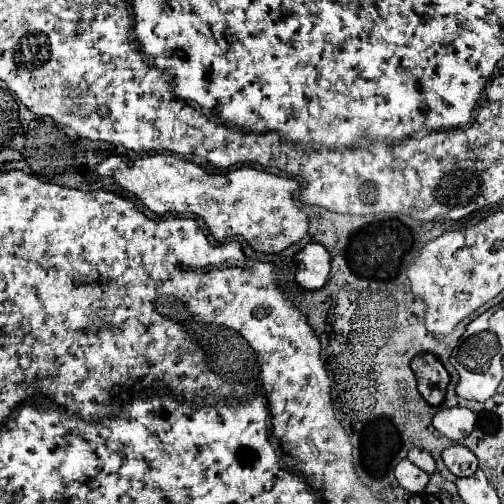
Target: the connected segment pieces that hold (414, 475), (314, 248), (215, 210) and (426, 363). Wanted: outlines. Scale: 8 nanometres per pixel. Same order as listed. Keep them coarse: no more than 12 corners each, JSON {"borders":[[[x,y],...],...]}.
{"borders":[[[410,460],[396,466],[396,478],[410,494],[420,494],[430,476]],[[318,242],[294,254],[296,282],[318,290],[328,282],[330,254]],[[168,152],[112,176],[146,208],[196,214],[218,242],[282,252],[308,234],[294,178],[210,174]],[[434,354],[412,358],[418,390],[440,406],[450,376]]]}

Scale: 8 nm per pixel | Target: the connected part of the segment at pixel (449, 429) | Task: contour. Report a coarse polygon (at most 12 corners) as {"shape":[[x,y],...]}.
{"shape":[[442,408],[432,426],[450,440],[472,432],[476,416],[468,408]]}

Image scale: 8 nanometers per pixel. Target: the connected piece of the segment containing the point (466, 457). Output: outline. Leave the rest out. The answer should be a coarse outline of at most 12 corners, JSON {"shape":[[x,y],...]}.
{"shape":[[464,446],[442,452],[446,468],[454,476],[470,476],[478,458]]}

